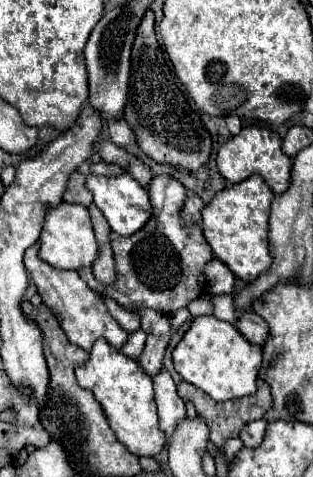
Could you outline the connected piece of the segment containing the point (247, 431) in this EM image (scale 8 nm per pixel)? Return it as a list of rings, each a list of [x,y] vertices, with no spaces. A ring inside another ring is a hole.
[[[258,419],[258,421],[252,421],[252,423],[244,425],[244,429],[242,429],[242,433],[240,433],[240,439],[242,439],[242,443],[244,443],[246,449],[256,449],[256,447],[262,443],[266,425],[268,425],[268,423],[266,423],[264,419]]]

